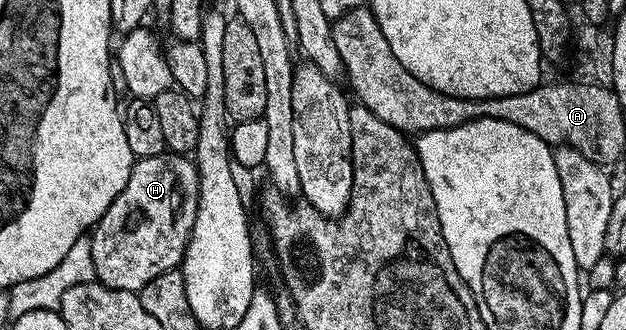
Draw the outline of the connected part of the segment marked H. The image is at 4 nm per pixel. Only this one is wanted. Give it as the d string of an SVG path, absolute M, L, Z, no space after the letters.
M164 153L136 159L125 189L89 235L96 280L109 289L137 293L153 277L176 270L183 262L198 200L199 168L186 154Z

